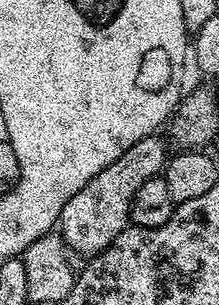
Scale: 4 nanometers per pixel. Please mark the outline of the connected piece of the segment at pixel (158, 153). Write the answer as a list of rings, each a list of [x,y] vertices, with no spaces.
[[[152,134],[129,146],[125,154],[105,166],[101,174],[93,177],[86,186],[77,190],[77,194],[73,194],[73,198],[69,198],[69,202],[65,202],[57,232],[72,253],[80,252],[83,258],[97,256],[129,227],[133,194],[141,190],[141,182],[149,182],[149,178],[160,175],[169,159],[169,151],[157,137]]]

